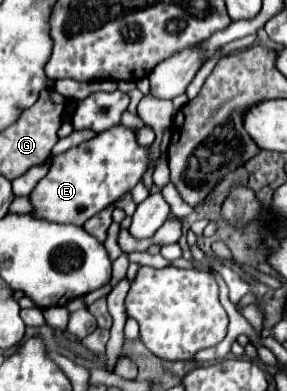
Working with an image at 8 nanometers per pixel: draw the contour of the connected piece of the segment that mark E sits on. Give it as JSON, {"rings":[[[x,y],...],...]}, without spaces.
{"rings":[[[117,124],[95,134],[95,138],[53,156],[47,176],[29,194],[33,206],[31,216],[57,224],[83,226],[91,216],[115,204],[125,192],[133,190],[147,170],[151,150],[151,146],[139,144],[135,132],[137,130],[133,128]]]}

